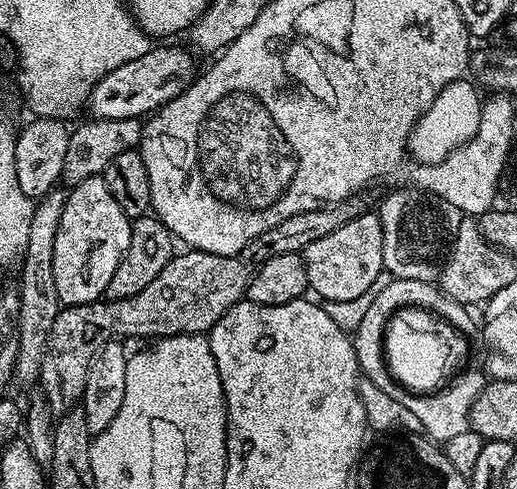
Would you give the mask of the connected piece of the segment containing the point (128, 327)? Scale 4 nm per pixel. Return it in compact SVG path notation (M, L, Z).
M349 199L322 209L302 211L302 215L290 215L290 219L282 219L278 227L262 231L258 239L254 239L235 257L204 253L201 249L177 252L172 261L158 271L154 283L142 287L138 295L121 301L101 299L61 308L58 319L54 319L54 327L50 327L50 339L40 360L38 385L44 388L42 397L49 410L56 415L67 413L83 398L90 359L96 357L107 341L124 337L159 339L179 333L207 334L214 323L230 311L230 307L245 300L248 280L256 272L259 262L270 259L272 255L303 254L304 248L314 243L314 239L322 239L330 235L330 231L338 231L338 227L359 217L365 209L366 205L360 199Z

